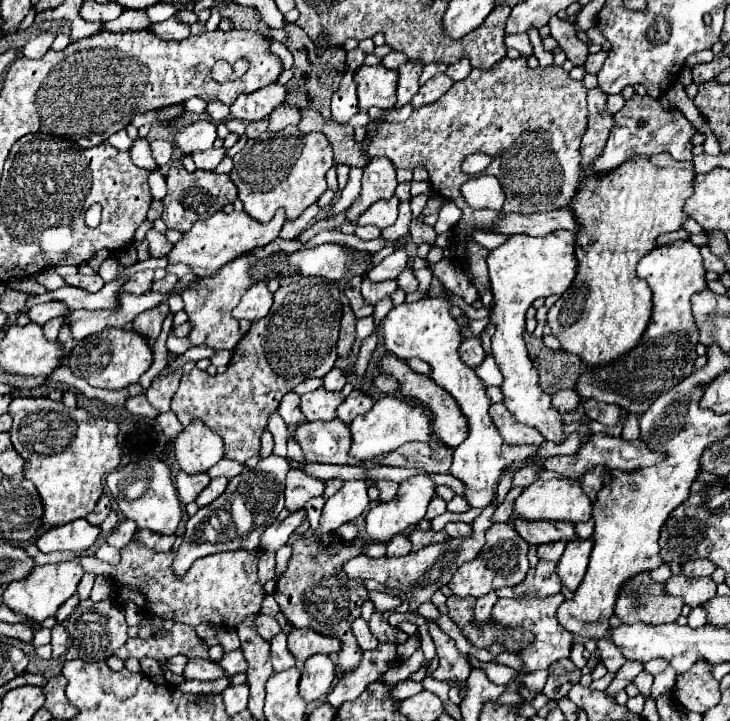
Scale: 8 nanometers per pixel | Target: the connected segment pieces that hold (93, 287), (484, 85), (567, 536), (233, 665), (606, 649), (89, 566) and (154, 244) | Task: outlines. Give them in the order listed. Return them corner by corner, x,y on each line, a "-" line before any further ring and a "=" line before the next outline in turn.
98,274
82,276
82,278
80,278
80,288
86,290
86,292
98,292
102,286
104,286
104,280
102,280
=
502,58
492,70
472,70
466,80
454,82
454,86
436,102
416,108
406,122
368,122
364,126
366,138
370,138
368,154
384,156
392,160
396,168
426,166
432,188
452,198
452,202
464,212
456,224
458,260
462,260
474,278
474,286
482,292
490,286
486,256
488,250
470,240
468,228
488,230
492,226
494,210
472,210
460,188
468,174
460,170
468,154
484,152
492,156
492,164
484,174
492,174
500,180
506,194
504,212
546,212
568,208
580,180
580,140
586,130
586,88
582,80
572,80
560,66
528,68
526,58
516,60
=
510,518
512,526
528,544
546,544
556,540
576,540
572,522
520,522
520,518
=
242,650
226,652
226,654
218,660
218,666
224,668
224,674
226,674
228,678
232,678
232,676
236,676
236,674
240,674
240,672
244,672
244,670
248,668
=
608,638
598,640
598,652
600,652
600,660
602,660
602,664
606,664
608,672
618,672
620,664
626,660
620,654
620,650
614,646
614,642
=
132,536
132,540
120,550
120,562
118,564
96,562
96,560
90,560
86,556
80,556
80,562
82,562
84,570
94,570
96,574
110,576
116,584
116,598
122,604
134,602
136,606
140,606
148,614
158,616
162,620
182,622
182,624
188,624
192,628
202,624
202,622
212,624
212,626
236,628
248,614
256,614
262,606
262,600
264,600
264,588
258,582
258,568
256,568
260,554
262,554
260,548
210,554
206,558
198,558
182,578
176,578
176,574
172,571
172,560
176,556
174,550
156,552
152,548
146,548
142,542
136,542
136,536
=
154,228
146,234
146,240
150,242
150,256
152,258
164,258
172,250
172,244
166,240
166,236
156,232

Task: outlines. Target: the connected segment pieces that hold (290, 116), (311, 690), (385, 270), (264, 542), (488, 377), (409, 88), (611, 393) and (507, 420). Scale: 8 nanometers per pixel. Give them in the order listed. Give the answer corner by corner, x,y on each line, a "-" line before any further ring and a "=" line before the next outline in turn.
278,106
272,114
270,114
270,132
280,132
290,124
298,124
300,122
300,108
296,106
=
316,654
308,658
300,670
300,694
306,702
320,700
326,696
332,680
334,680
334,662
330,656
=
396,248
390,256
386,256
380,264
376,264
372,270
368,270
368,278
372,282
382,282
390,278
398,278
398,274
408,266
408,252
404,248
=
296,510
292,512
288,518
284,520
276,520
272,526
266,528
266,532
262,534
260,540
260,548
264,550
278,550
280,546
284,546
288,542
288,538
292,536
292,532
300,526
300,522
304,520
306,512
304,510
=
488,354
488,358
482,362
482,366
476,368
476,374
478,374
488,386
500,386
500,382
502,382
500,370
498,370
496,360
492,358
492,354
=
406,62
398,68
400,72
400,82
398,82
398,102
396,102
396,110
402,108
406,102
412,100
412,96
418,92
418,78
424,70
422,62
=
678,240
674,244
656,246
646,254
636,268
636,274
648,282
652,290
652,316
646,332
634,350
624,354
622,360
608,366
584,366
576,380
576,392
582,400
600,400
620,406
622,410
644,414
650,404
664,392
672,390
682,378
690,376
696,360
698,328
690,312
690,296
702,292
706,286
700,248
690,240
=
502,402
490,406
490,416
492,416
498,432
502,434
504,442
510,446
518,446
518,444
540,446
544,442
544,436
538,430
532,430
530,426
516,422
516,418
512,418
512,412

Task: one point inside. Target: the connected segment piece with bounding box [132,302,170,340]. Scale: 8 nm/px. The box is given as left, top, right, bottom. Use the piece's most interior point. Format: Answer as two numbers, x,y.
149,323

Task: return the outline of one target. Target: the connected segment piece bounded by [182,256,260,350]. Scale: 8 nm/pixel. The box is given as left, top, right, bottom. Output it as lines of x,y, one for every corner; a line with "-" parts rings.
242,256
236,258
234,262
230,262
228,266
222,266
214,276
204,276
198,284
188,286
182,292
184,298
184,310
190,316
190,322
194,326
194,330
188,334
188,338
192,340
192,346
200,346
206,344
214,350
234,350
234,346
240,342
242,332
238,328
238,320
232,316
232,308
240,302
240,298
244,296
244,292
254,284
250,278
250,268
260,262
254,256

